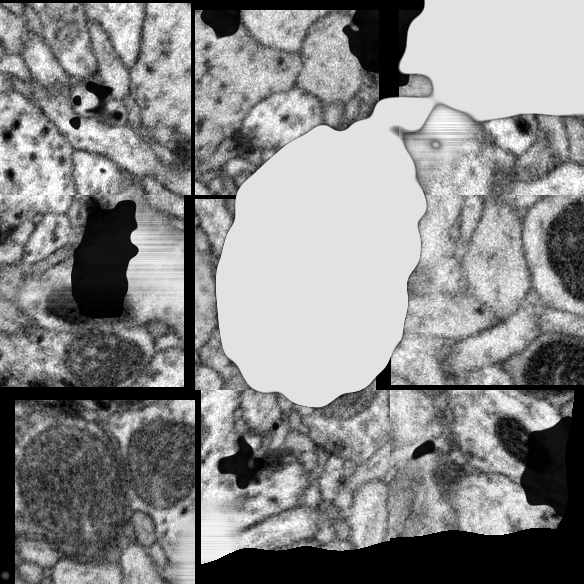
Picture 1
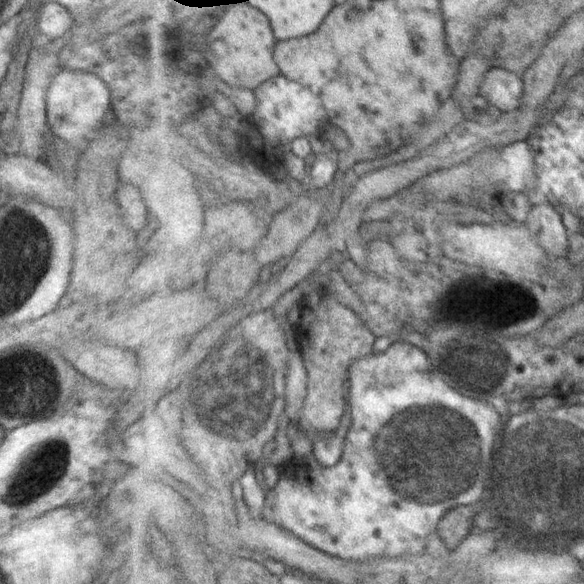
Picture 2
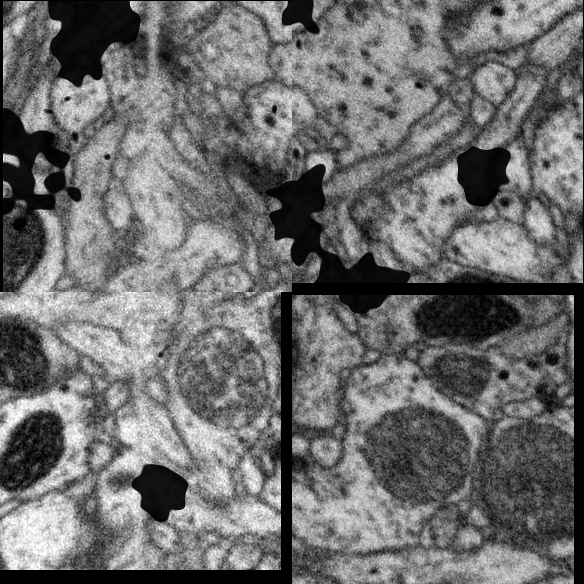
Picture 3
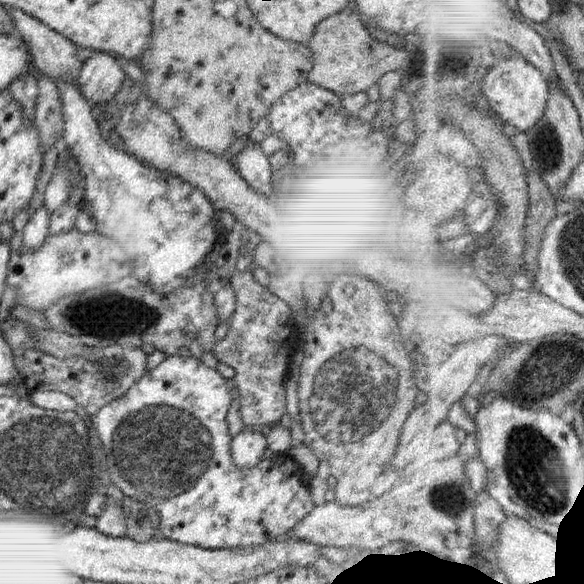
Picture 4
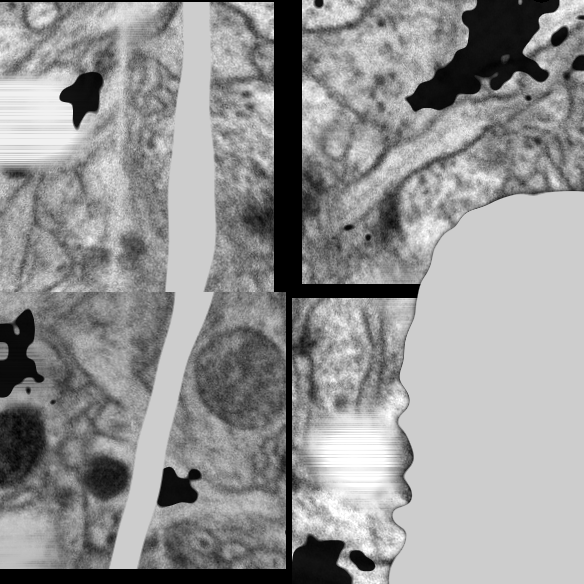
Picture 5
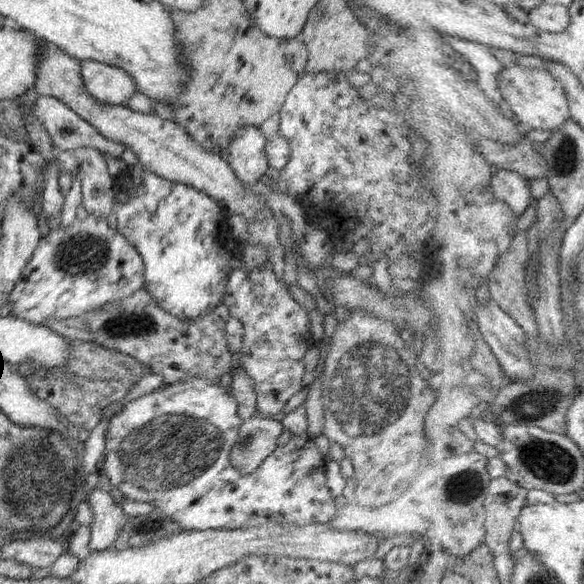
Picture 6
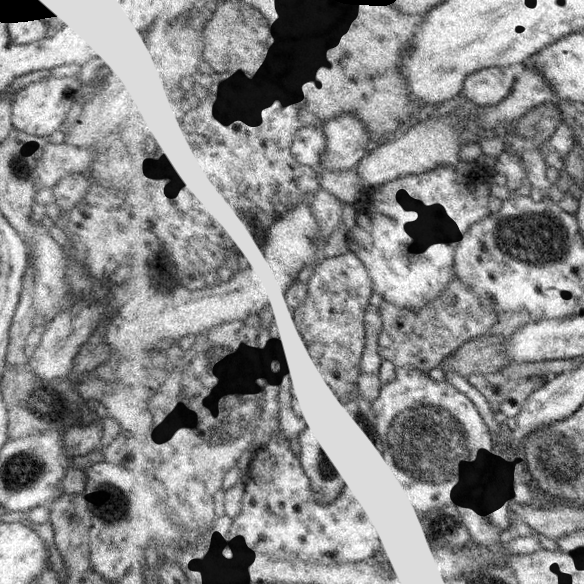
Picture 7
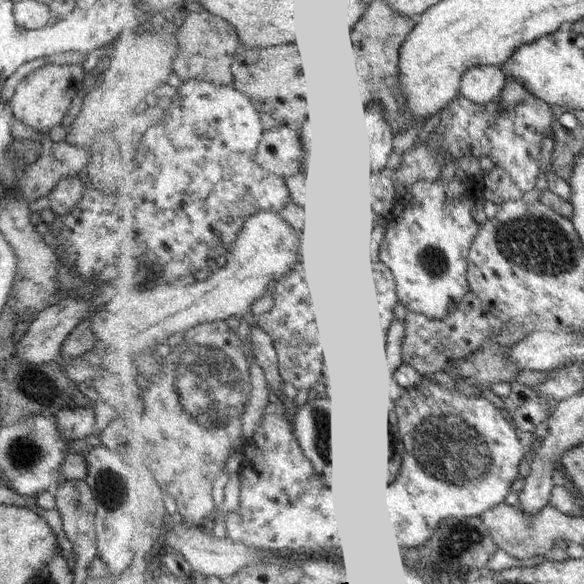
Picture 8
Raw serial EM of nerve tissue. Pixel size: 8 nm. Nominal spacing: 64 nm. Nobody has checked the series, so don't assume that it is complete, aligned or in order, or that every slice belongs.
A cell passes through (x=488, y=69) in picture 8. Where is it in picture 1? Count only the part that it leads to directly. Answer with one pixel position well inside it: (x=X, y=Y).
(x=86, y=97)

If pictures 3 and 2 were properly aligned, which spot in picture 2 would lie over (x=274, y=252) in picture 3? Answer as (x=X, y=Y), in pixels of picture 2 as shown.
(x=282, y=239)

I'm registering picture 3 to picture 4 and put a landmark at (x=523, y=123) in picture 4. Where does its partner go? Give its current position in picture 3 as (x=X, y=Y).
(x=71, y=125)

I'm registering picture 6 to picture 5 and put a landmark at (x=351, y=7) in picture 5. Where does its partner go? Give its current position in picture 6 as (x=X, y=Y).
(x=267, y=16)

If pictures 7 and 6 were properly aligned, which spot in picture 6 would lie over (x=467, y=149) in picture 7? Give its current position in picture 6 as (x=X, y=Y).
(x=137, y=156)

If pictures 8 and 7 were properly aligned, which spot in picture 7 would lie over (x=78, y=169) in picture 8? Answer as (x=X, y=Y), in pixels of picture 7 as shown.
(x=81, y=167)

